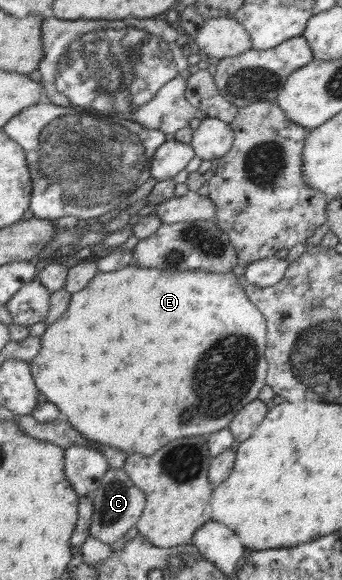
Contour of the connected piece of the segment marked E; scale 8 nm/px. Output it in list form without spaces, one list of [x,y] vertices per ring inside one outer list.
[[[131,265],[127,267],[122,267],[117,271],[102,271],[98,272],[97,275],[88,283],[88,286],[78,293],[71,294],[70,306],[67,311],[54,323],[47,325],[45,332],[40,337],[40,351],[34,359],[29,361],[31,375],[33,376],[36,387],[38,387],[39,393],[44,393],[46,399],[58,406],[60,408],[60,413],[64,419],[68,420],[68,423],[74,426],[74,429],[78,430],[81,434],[88,437],[89,440],[94,439],[94,442],[100,444],[110,444],[110,446],[118,448],[128,454],[138,452],[144,456],[149,456],[158,451],[160,447],[164,447],[166,443],[170,443],[172,439],[178,438],[189,438],[192,436],[207,436],[215,431],[220,431],[220,429],[228,428],[230,421],[233,417],[244,407],[248,405],[250,401],[258,399],[260,390],[266,386],[265,378],[267,377],[268,364],[265,358],[266,343],[267,343],[267,329],[264,315],[256,308],[256,305],[248,299],[246,292],[244,291],[244,286],[238,283],[238,277],[233,272],[229,273],[212,273],[202,270],[187,270],[187,271],[166,271],[160,269],[150,269],[148,267],[138,267],[136,265]]]

